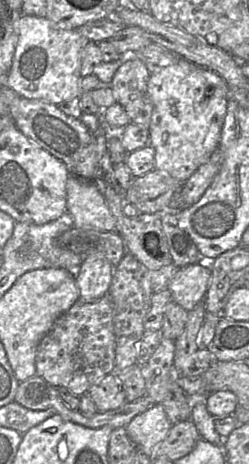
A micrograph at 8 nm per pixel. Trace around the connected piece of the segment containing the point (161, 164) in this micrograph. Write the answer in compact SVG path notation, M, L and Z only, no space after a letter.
M180 57L174 65L150 74L148 94L152 101L149 144L155 150L155 168L185 183L219 146L229 88L217 73Z

